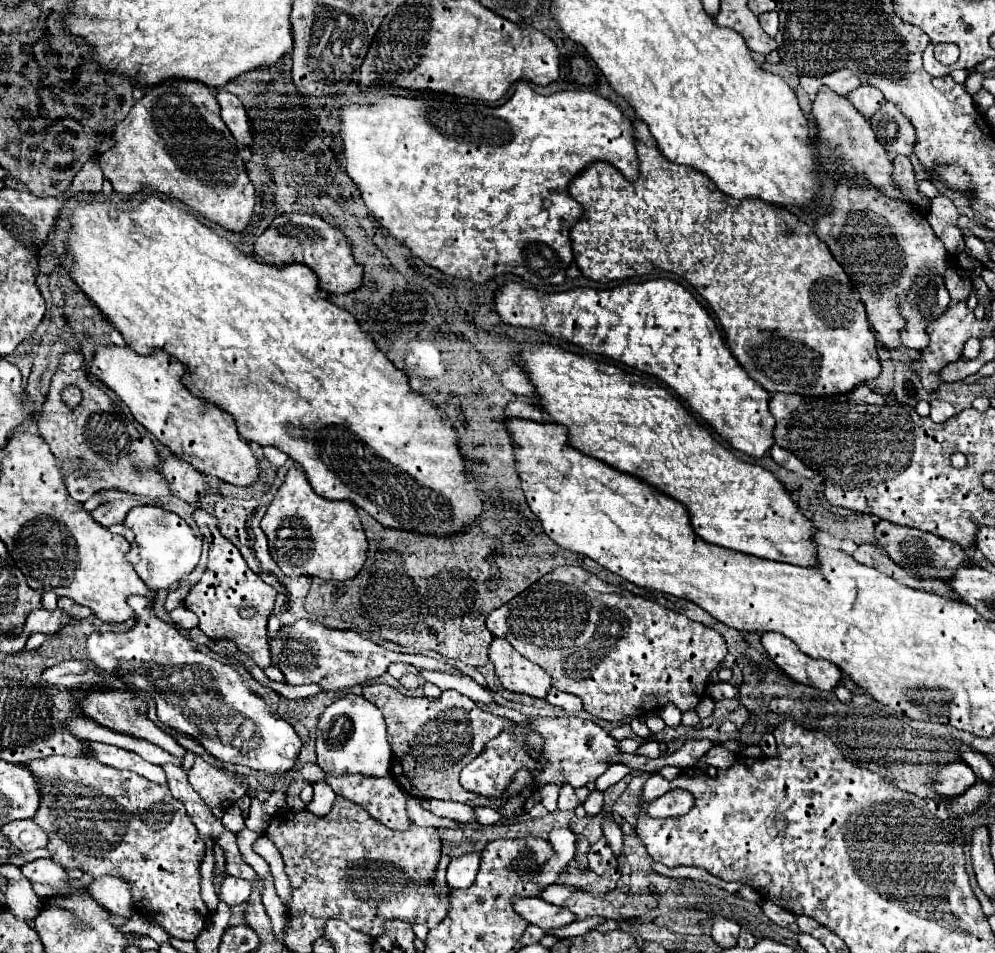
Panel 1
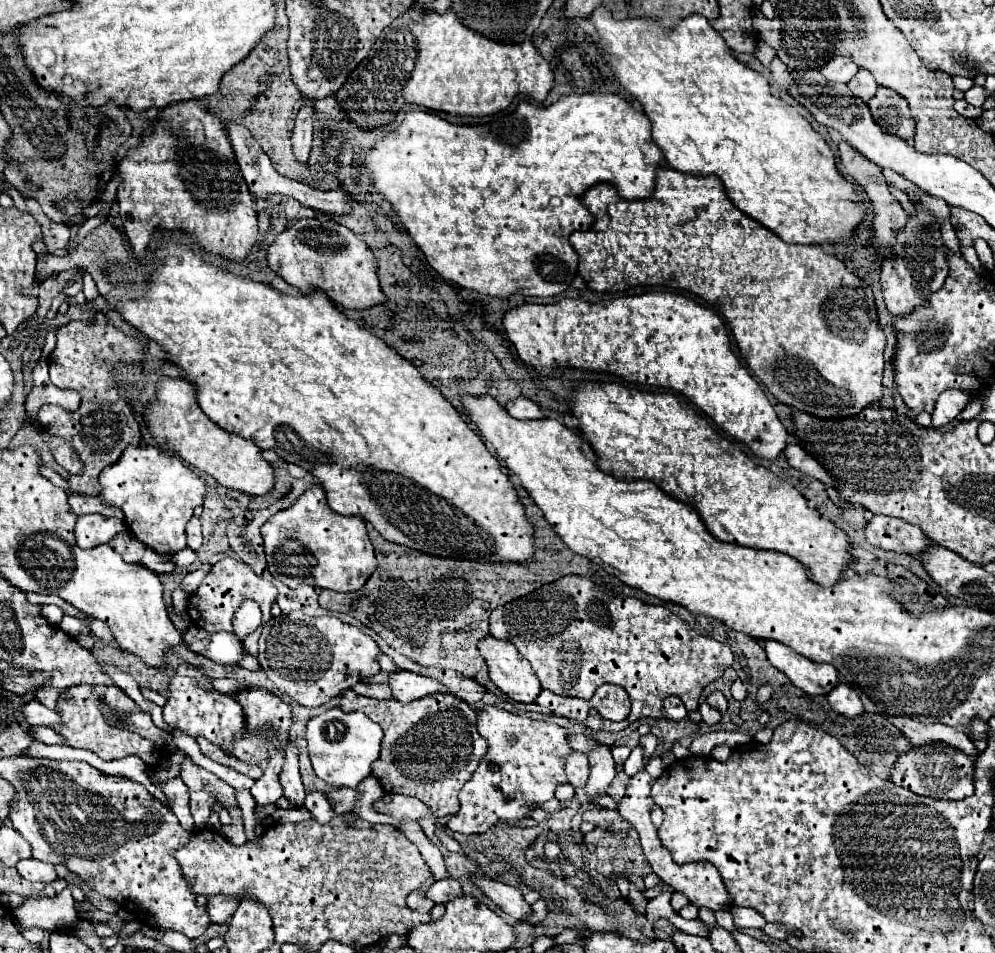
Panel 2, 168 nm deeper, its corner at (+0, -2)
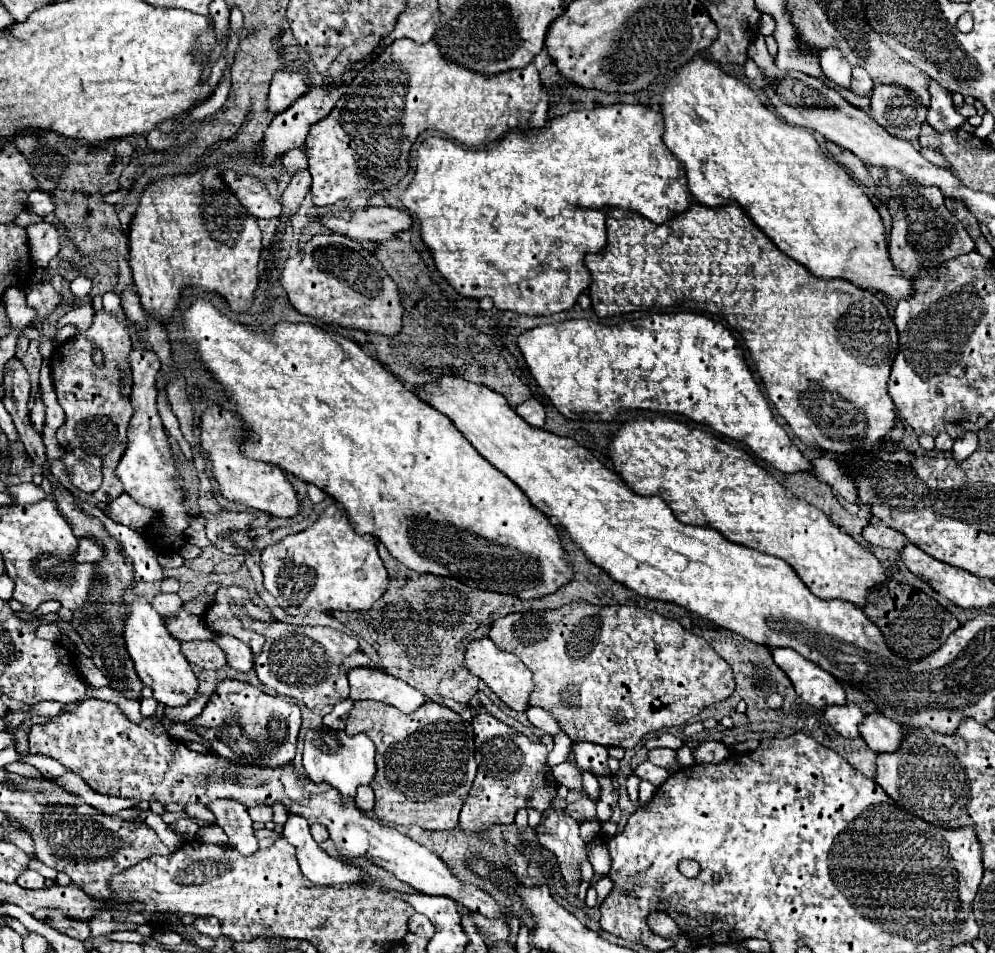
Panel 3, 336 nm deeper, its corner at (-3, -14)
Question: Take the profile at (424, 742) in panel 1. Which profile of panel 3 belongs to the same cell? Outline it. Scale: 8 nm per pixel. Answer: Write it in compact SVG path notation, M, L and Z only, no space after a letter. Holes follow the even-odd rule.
M359 700L359 702L353 702L345 732L349 736L363 732L375 742L377 772L369 786L375 792L375 814L381 822L407 824L407 826L417 824L425 830L449 830L457 824L461 806L477 774L471 722L463 720L451 708L429 700L411 714L403 714L395 706L389 706L383 702Z

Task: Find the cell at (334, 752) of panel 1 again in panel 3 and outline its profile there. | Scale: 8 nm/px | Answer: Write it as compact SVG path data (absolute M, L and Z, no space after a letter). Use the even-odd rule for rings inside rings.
M325 726L313 728L305 734L303 740L303 766L307 776L317 784L327 782L343 796L355 796L357 788L369 784L375 776L375 748L365 734L347 736L345 732L337 732Z

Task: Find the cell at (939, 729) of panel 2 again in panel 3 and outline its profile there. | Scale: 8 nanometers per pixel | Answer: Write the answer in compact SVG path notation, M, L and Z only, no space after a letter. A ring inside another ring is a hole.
M867 714L863 718L863 724L859 726L861 738L873 752L893 752L899 748L899 742L903 738L903 728L885 718L883 714Z

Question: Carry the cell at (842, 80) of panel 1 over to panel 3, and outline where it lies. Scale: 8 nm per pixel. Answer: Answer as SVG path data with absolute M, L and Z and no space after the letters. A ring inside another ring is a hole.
M835 46L825 48L821 52L821 68L823 68L825 76L831 82L835 82L839 86L849 86L849 82L851 82L851 66L845 60L845 56L841 52L837 52Z

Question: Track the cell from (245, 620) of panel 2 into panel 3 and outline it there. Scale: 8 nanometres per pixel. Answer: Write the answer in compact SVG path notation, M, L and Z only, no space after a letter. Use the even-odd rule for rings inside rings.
M215 634L213 642L225 652L227 664L239 672L247 672L253 668L253 652L237 638L227 636L227 634Z

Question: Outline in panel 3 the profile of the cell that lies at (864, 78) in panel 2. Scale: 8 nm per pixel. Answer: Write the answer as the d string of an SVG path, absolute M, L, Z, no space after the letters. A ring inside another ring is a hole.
M855 66L855 68L853 68L853 80L851 80L851 90L853 90L853 92L857 92L859 96L869 96L871 88L873 88L873 80L869 78L869 74L867 74L867 72L863 70L863 68Z

